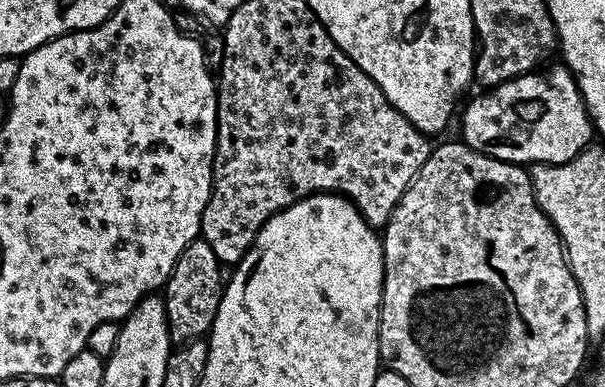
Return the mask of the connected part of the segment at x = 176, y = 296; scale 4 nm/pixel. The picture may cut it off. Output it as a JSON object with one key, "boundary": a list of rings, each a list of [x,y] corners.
{"boundary":[[[201,238],[189,242],[189,246],[185,246],[185,250],[177,258],[171,277],[167,279],[165,291],[162,293],[167,315],[167,332],[176,345],[182,346],[210,333],[223,297],[224,283],[224,269],[217,254],[213,254],[213,249],[209,247],[209,242]]]}

